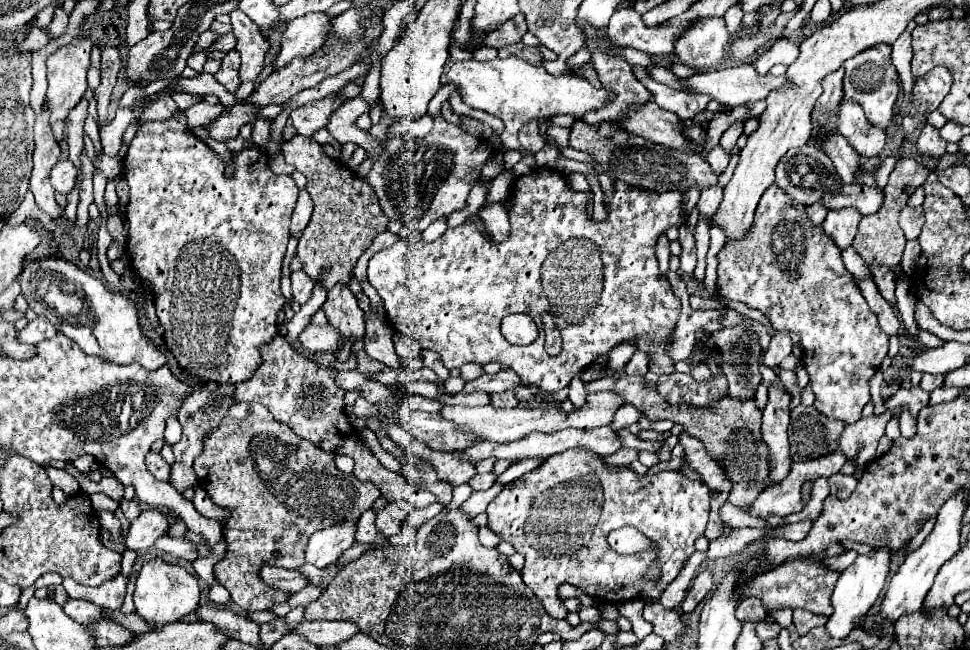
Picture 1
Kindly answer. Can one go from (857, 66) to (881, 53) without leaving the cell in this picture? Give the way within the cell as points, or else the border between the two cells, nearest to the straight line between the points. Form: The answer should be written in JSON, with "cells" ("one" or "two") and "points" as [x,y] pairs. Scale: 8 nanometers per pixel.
{"cells":"one","points":[[858,62]]}

